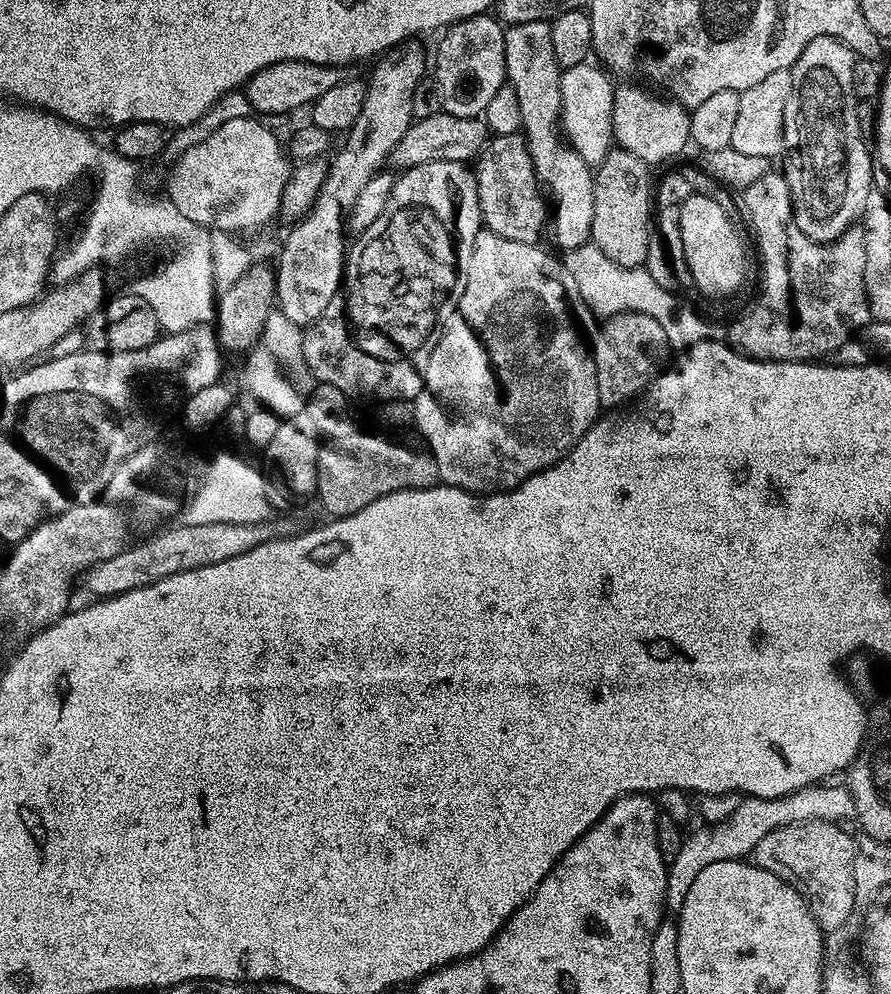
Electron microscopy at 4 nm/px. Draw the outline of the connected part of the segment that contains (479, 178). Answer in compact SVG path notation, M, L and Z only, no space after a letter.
M523 135L492 136L475 157L474 173L481 225L502 238L510 238L510 242L537 243L540 230L546 226L546 200Z

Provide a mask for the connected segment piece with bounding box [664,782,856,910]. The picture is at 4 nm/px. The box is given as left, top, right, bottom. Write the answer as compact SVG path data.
M836 782L811 784L778 798L744 796L741 804L725 820L720 820L717 824L708 824L697 832L689 831L685 835L682 850L678 850L678 858L674 858L668 864L665 905L669 909L679 910L686 890L690 890L690 882L694 882L694 878L698 878L698 874L702 874L706 866L723 860L743 860L751 857L758 842L762 842L762 838L766 838L770 830L778 830L782 826L798 826L811 820L825 820L831 824L840 824L848 819L851 821L856 815L854 798L843 783L832 783Z

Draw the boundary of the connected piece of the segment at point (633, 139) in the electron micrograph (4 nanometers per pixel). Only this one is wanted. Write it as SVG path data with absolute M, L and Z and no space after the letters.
M624 82L619 85L614 94L614 114L612 115L612 134L615 143L624 148L630 154L642 158L645 164L655 166L663 160L672 160L684 147L689 147L692 135L690 134L690 122L692 121L689 109L683 108L671 98L661 98L659 95L651 96L640 88L635 88L635 83Z

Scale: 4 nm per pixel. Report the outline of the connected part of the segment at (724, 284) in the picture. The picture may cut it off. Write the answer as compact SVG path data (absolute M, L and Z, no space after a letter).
M698 195L686 197L679 203L681 210L682 249L685 250L686 266L696 283L695 291L720 300L732 296L744 284L744 271L748 260L744 257L744 244L740 241L737 225L726 218L725 212L710 198Z

